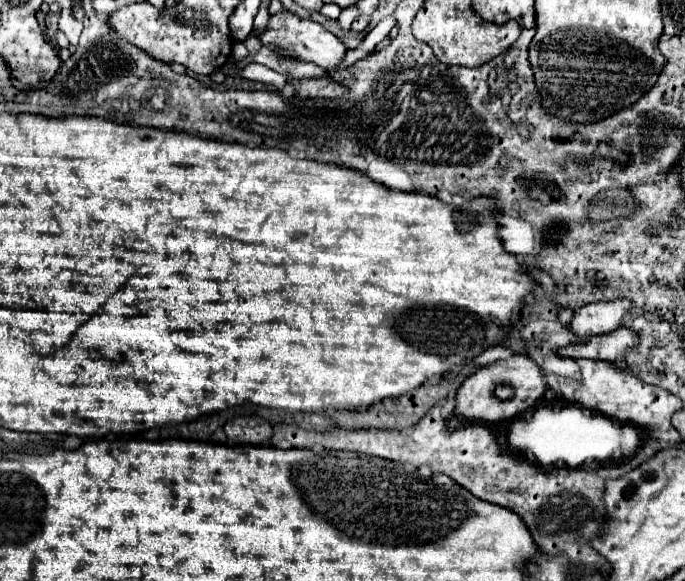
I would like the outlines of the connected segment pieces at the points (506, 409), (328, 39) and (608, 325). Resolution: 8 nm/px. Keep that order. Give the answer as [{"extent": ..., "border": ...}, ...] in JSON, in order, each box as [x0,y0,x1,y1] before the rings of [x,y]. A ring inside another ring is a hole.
[{"extent":[456,355,546,423],"border":[[[512,355],[512,357],[496,361],[492,365],[480,367],[474,375],[470,375],[464,381],[464,385],[456,393],[456,415],[462,415],[462,417],[474,419],[474,421],[486,421],[486,423],[512,419],[520,413],[524,413],[526,409],[530,409],[544,395],[544,391],[546,391],[546,381],[544,381],[544,373],[542,373],[540,365],[536,361],[532,361],[530,357]],[[500,383],[510,383],[514,389],[514,395],[506,401],[500,401],[494,395],[494,389]]]},{"extent":[250,9,344,69],"border":[[[280,9],[278,13],[270,15],[270,21],[266,25],[264,31],[252,31],[250,35],[258,37],[260,43],[268,49],[272,49],[274,53],[282,55],[282,57],[294,57],[294,59],[300,59],[300,61],[312,61],[324,69],[336,69],[338,63],[344,59],[344,45],[342,41],[332,35],[330,31],[326,31],[320,23],[314,23],[310,19],[302,19],[298,17],[296,13],[288,11],[288,9]]]},{"extent":[568,299,630,337],"border":[[[626,299],[612,301],[612,303],[588,303],[574,311],[572,321],[568,323],[568,329],[576,337],[592,337],[592,335],[604,335],[620,327],[622,317],[630,311],[630,305]]]}]

